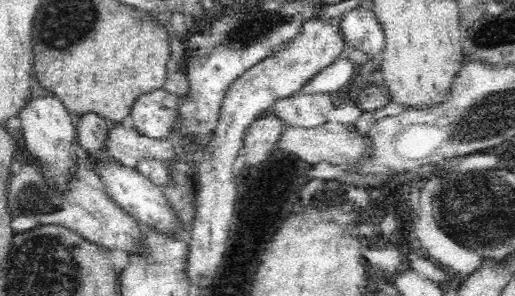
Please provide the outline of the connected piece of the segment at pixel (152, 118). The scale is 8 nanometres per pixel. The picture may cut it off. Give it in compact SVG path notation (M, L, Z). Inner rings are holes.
M164 87L140 91L129 108L130 124L148 137L169 137L176 105L177 94Z

